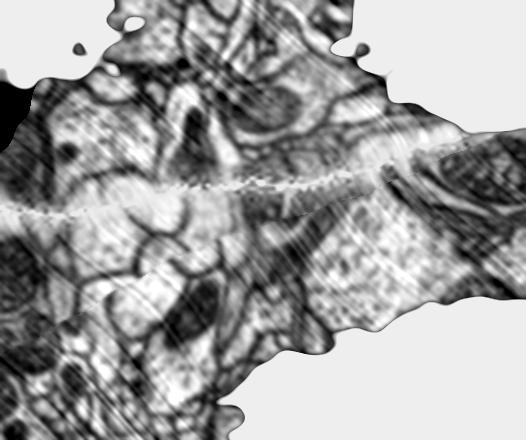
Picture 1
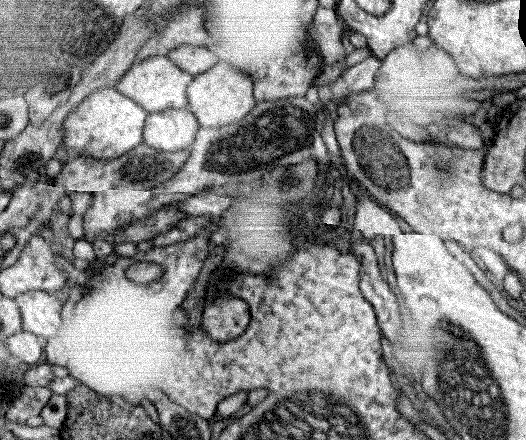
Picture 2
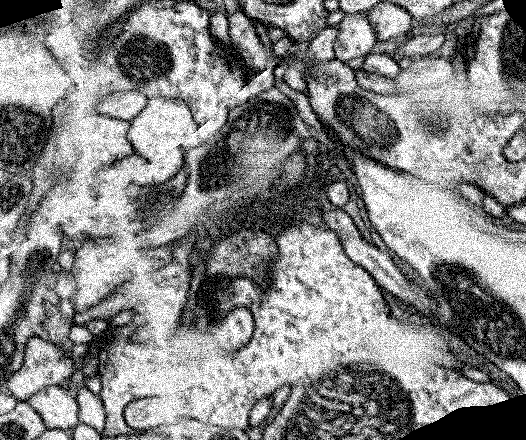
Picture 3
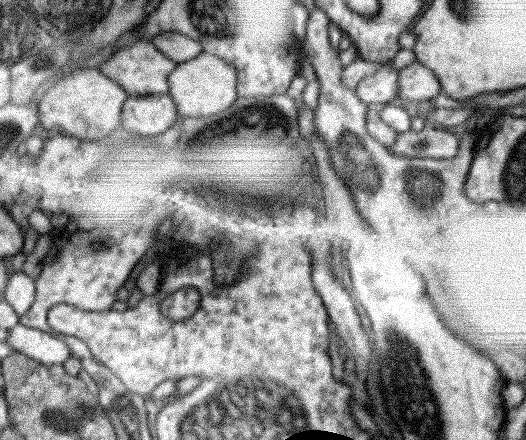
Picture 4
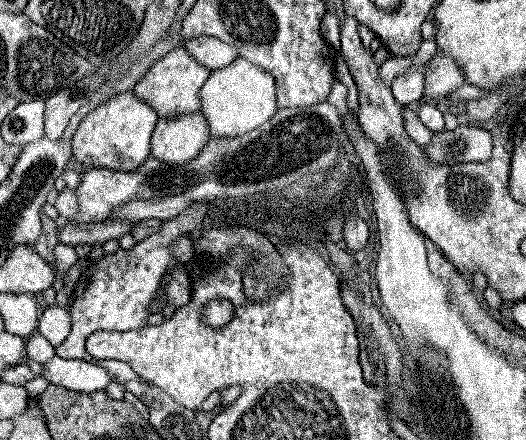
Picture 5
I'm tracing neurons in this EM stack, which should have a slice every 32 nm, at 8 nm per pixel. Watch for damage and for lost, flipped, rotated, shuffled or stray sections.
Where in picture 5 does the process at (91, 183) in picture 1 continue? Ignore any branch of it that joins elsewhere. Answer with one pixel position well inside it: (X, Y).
(209, 52)

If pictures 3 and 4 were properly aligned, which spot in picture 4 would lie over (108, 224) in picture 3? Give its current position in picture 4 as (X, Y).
(83, 128)

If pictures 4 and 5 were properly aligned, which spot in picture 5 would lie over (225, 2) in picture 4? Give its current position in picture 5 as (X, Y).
(258, 7)

